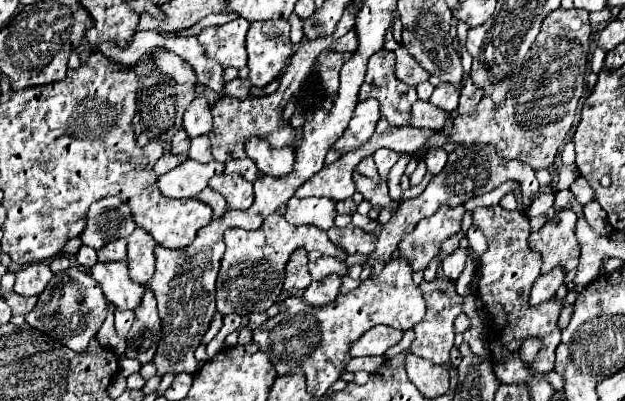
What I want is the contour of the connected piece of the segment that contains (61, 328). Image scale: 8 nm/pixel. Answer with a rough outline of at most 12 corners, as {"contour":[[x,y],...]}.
{"contour":[[87,271],[53,275],[25,319],[83,353],[109,305]]}

